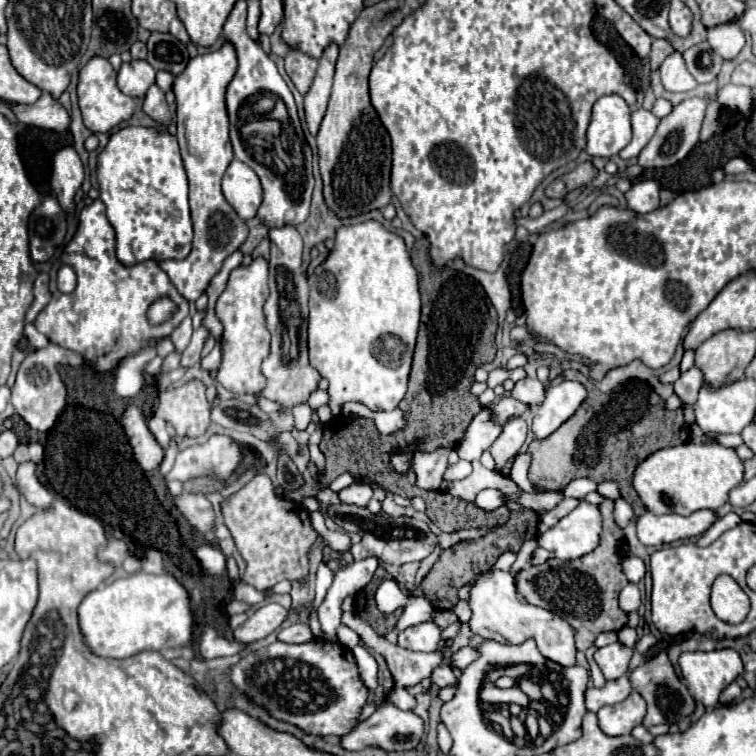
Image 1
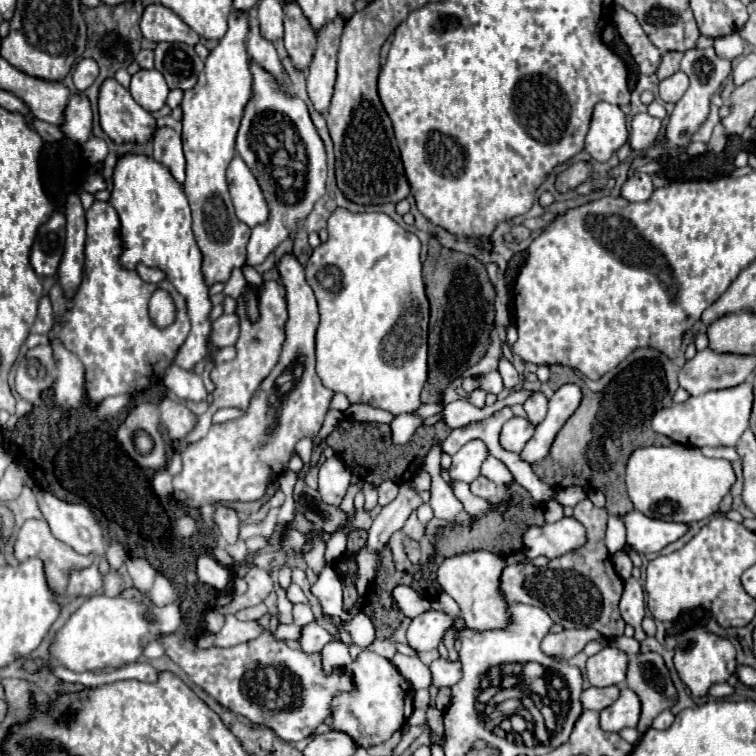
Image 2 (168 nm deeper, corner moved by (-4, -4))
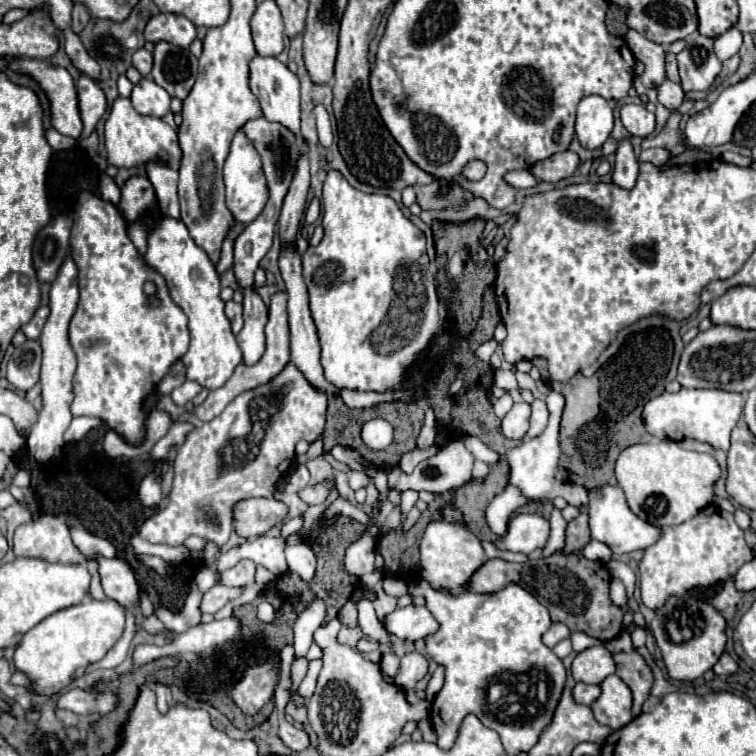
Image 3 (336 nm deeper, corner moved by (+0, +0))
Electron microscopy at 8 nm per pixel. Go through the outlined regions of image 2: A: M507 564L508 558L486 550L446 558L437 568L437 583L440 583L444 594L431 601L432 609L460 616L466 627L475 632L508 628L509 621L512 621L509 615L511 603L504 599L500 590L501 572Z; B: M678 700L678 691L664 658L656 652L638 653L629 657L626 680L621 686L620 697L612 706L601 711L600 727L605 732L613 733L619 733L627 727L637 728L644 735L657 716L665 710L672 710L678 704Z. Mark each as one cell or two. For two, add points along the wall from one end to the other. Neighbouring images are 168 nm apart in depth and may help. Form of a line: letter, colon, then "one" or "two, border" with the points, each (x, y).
A: two, border (444, 594), (447, 594), (456, 603), (458, 615)
B: two, border (625, 683), (637, 695), (640, 702), (640, 715), (637, 727)

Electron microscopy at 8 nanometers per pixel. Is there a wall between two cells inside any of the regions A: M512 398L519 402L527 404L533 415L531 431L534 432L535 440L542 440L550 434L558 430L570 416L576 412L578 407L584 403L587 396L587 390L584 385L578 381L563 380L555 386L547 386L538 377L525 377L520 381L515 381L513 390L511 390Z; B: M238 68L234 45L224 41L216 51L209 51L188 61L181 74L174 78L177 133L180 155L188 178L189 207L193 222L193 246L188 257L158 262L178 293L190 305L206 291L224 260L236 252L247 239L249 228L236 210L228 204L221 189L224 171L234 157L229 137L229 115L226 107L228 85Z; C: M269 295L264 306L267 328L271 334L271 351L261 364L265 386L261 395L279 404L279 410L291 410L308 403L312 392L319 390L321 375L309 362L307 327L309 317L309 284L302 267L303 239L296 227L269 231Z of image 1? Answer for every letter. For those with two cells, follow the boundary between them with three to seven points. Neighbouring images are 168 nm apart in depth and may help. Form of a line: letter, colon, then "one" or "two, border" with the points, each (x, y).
A: two, border (548, 386), (543, 402), (531, 408)
B: one
C: one

